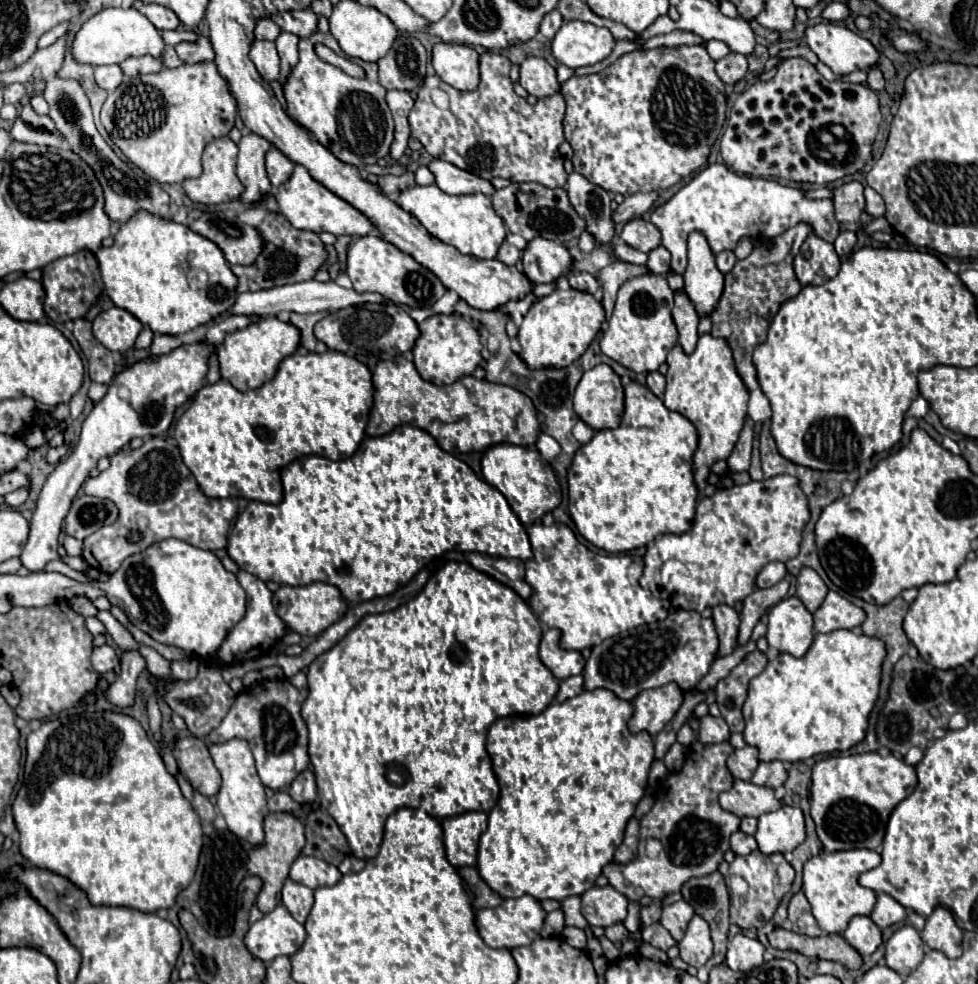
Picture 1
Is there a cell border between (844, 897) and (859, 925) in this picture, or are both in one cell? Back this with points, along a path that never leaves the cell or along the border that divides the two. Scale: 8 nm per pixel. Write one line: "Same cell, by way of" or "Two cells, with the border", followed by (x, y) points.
Two cells, with the border (842, 935), (842, 932), (846, 930), (848, 924), (850, 923), (850, 920), (854, 916), (870, 915)

